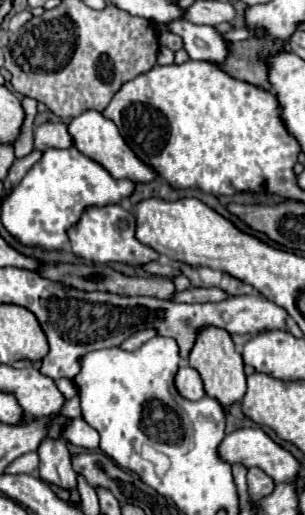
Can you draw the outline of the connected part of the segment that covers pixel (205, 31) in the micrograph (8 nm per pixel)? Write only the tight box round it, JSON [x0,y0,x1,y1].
[160,20,230,62]

